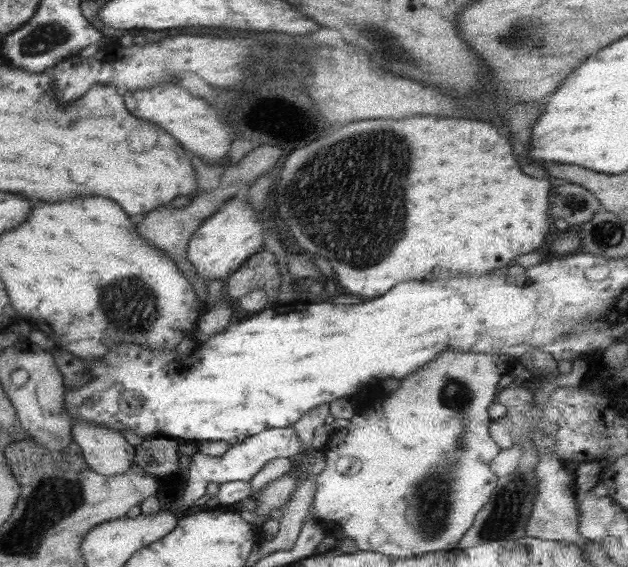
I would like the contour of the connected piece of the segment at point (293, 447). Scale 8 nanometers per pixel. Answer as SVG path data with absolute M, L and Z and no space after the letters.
M286 427L266 429L259 434L254 434L242 443L229 446L229 449L222 456L211 457L196 452L190 456L188 471L184 479L185 484L182 484L175 496L165 499L165 508L174 514L192 506L195 500L205 494L207 483L210 482L216 482L218 485L232 481L249 482L268 460L272 460L272 458L289 459L302 447L302 443L294 435L294 430Z

